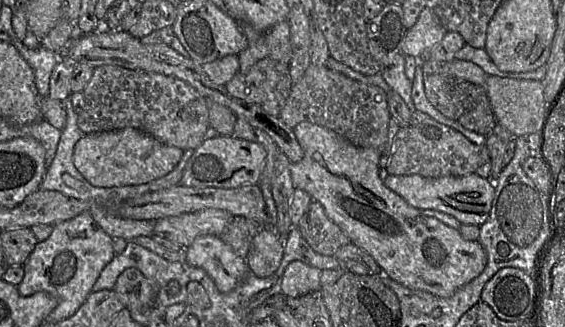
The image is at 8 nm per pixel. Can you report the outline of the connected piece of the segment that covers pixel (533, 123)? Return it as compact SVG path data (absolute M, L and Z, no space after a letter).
M488 76L484 89L497 125L506 129L513 137L542 131L548 114L542 81Z

